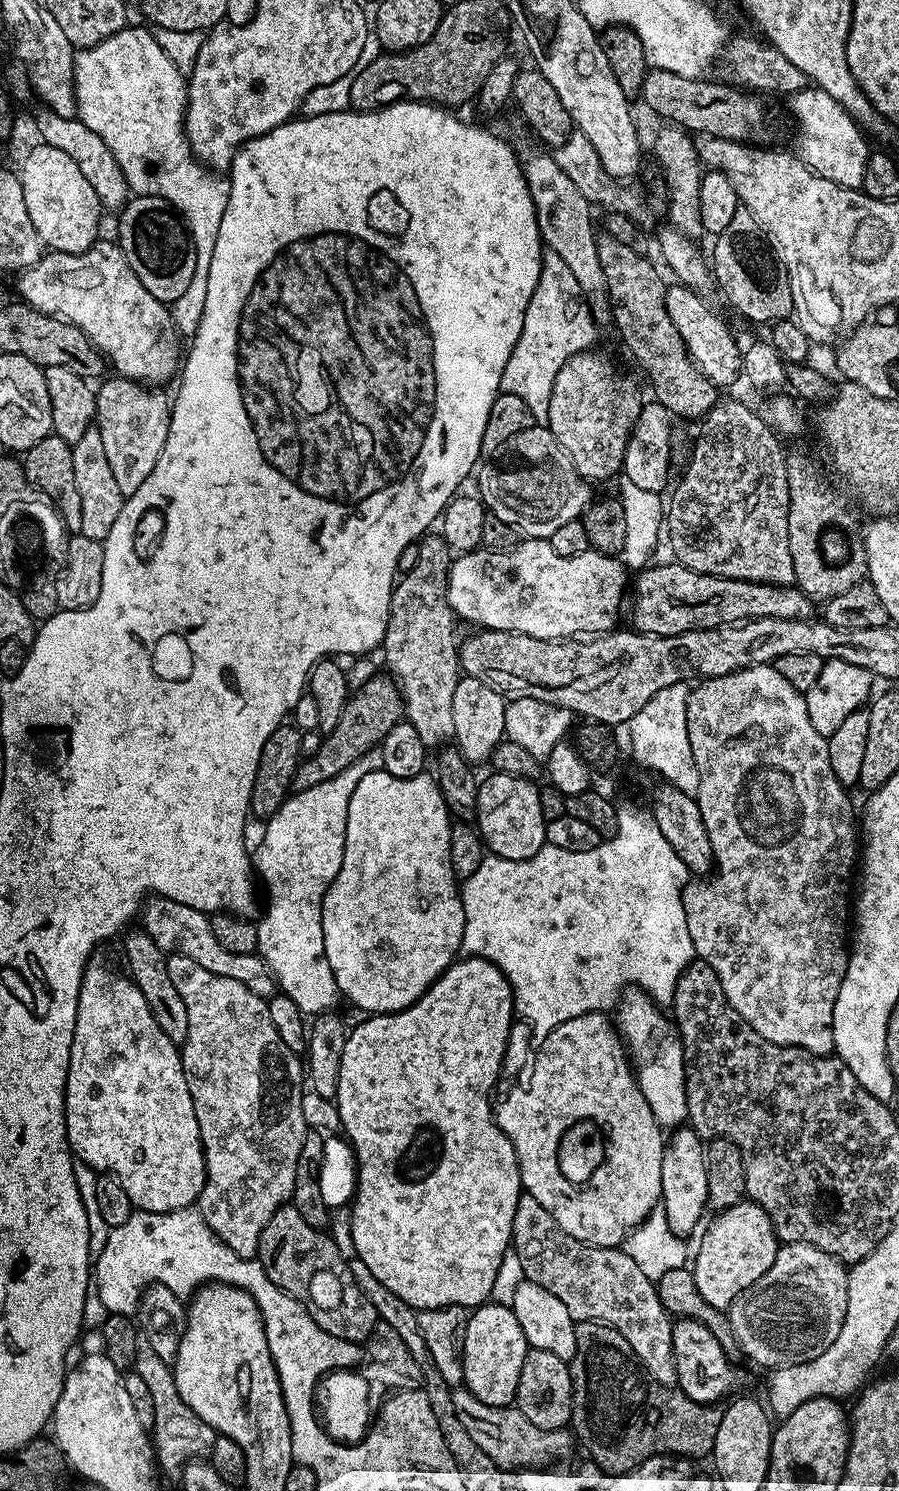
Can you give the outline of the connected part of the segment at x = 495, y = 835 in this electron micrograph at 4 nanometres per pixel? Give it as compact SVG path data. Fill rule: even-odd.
M492 772L480 780L474 824L491 855L507 860L529 860L546 843L545 823L540 788L533 781L501 772Z

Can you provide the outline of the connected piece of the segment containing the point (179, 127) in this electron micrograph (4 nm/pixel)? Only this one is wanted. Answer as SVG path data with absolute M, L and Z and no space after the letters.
M125 26L118 34L106 37L100 44L96 44L92 48L81 48L75 53L74 82L76 83L76 116L86 126L90 126L90 130L94 130L94 134L98 134L98 138L102 138L102 142L106 142L106 146L110 146L114 158L126 178L129 189L131 189L135 195L160 196L163 200L168 201L182 217L191 235L192 245L196 251L196 265L194 266L194 278L190 278L190 286L186 286L186 291L171 304L170 311L177 332L180 333L181 337L191 338L196 335L198 326L202 322L202 310L206 310L206 282L210 278L210 258L214 258L214 242L218 242L218 230L222 227L222 214L226 214L226 202L230 198L230 186L225 177L220 177L223 175L205 168L204 165L193 156L192 148L188 144L188 139L184 133L184 110L188 106L188 86L185 74L190 74L194 70L196 51L200 48L200 40L197 39L190 30L166 30L165 28L155 29L155 40L155 38L147 32L147 30L149 31L147 27L144 27L145 29L132 27L133 26Z

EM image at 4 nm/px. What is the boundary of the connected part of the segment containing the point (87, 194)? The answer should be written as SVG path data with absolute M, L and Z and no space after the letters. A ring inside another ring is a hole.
M44 143L33 149L20 164L18 175L30 220L47 249L60 253L84 253L97 243L100 215L103 215L104 209L94 186L70 154Z

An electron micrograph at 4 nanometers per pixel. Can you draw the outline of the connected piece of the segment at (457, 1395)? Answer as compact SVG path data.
M463 1386L452 1388L452 1401L458 1422L466 1426L470 1438L494 1458L494 1462L505 1470L523 1470L533 1466L548 1466L559 1456L564 1456L574 1448L574 1436L568 1430L545 1430L534 1426L526 1414L522 1414L514 1406L495 1408L486 1406L486 1402L478 1402L474 1394Z

